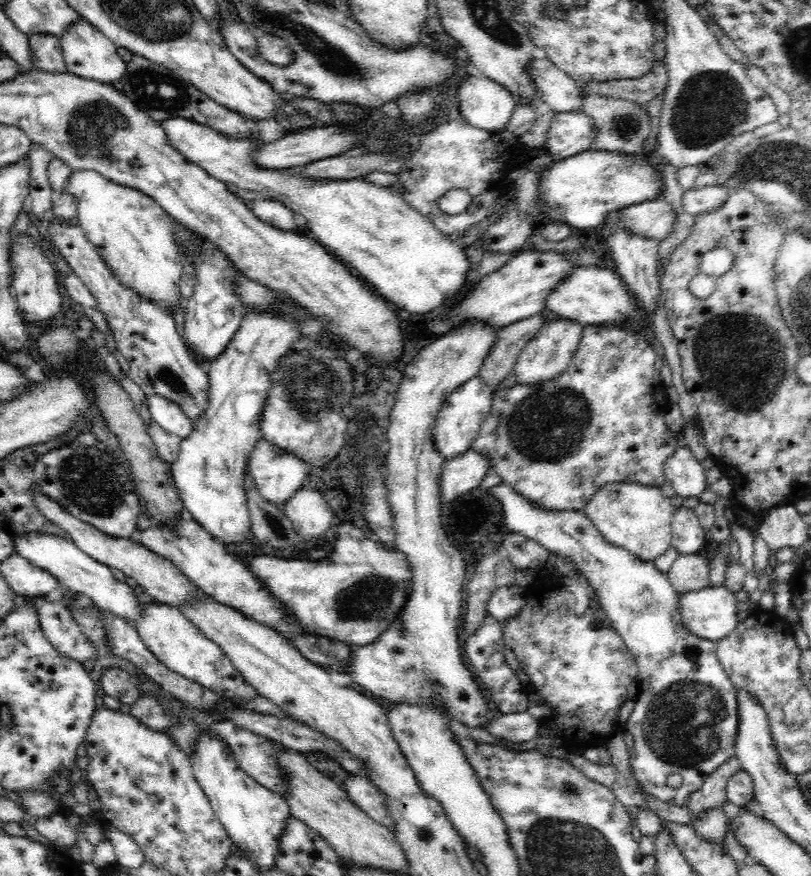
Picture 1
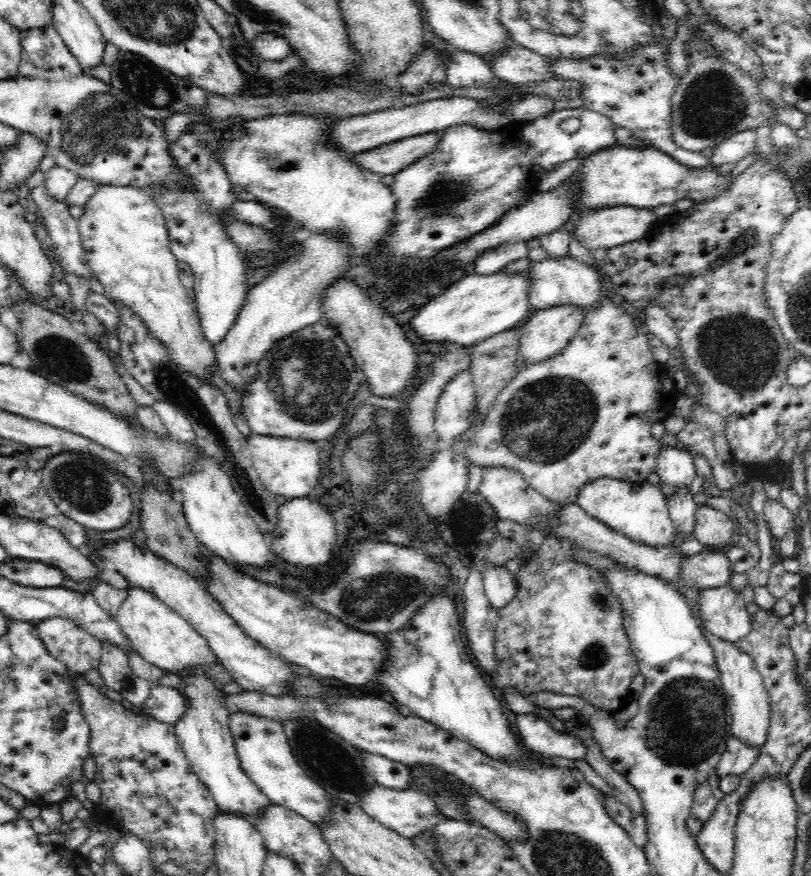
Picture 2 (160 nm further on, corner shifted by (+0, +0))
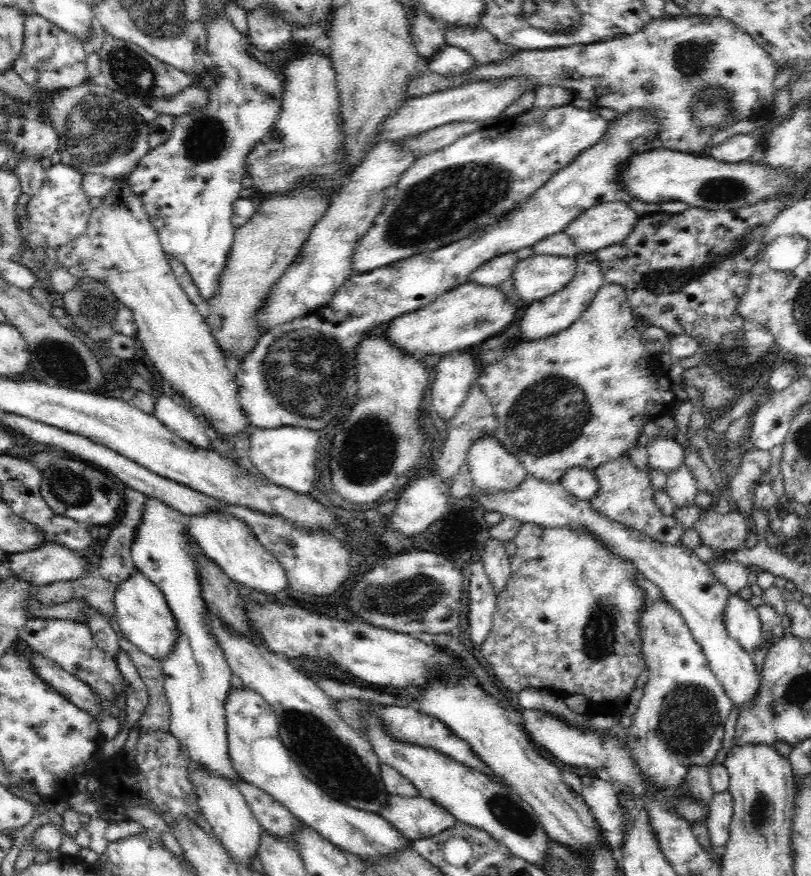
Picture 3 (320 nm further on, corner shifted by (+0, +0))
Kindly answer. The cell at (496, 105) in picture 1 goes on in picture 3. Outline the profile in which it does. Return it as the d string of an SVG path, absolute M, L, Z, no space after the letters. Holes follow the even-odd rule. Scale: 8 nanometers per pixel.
M445 44L440 46L436 54L430 56L426 63L430 72L448 76L448 74L460 74L460 72L472 68L476 62L462 48Z

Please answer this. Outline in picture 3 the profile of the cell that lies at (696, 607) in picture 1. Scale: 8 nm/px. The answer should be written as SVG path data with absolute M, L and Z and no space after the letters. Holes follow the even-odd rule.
M738 594L732 595L723 617L730 637L748 654L753 654L762 643L762 622L758 609L739 598Z

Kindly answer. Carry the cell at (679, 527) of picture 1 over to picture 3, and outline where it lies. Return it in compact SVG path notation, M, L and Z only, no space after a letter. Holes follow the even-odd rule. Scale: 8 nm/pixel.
M680 462L674 470L666 472L664 492L667 493L671 503L678 508L686 508L688 504L694 502L694 496L698 492L696 479L684 462Z

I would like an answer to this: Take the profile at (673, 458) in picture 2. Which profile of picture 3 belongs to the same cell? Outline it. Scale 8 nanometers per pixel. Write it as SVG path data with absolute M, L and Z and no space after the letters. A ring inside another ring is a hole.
M663 434L648 438L646 448L648 451L648 463L656 470L662 470L665 473L670 472L680 462L684 462L682 445L674 441L673 438L668 439Z

